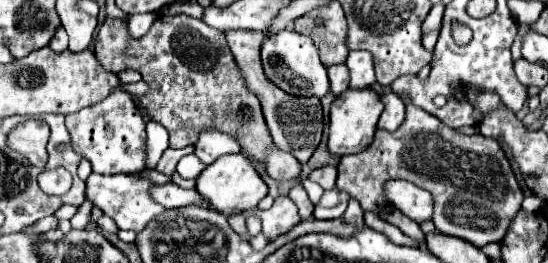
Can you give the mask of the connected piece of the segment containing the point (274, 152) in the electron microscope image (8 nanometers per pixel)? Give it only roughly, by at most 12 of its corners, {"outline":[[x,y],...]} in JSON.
{"outline":[[272,144],[266,174],[276,180],[300,176],[300,162]]}

